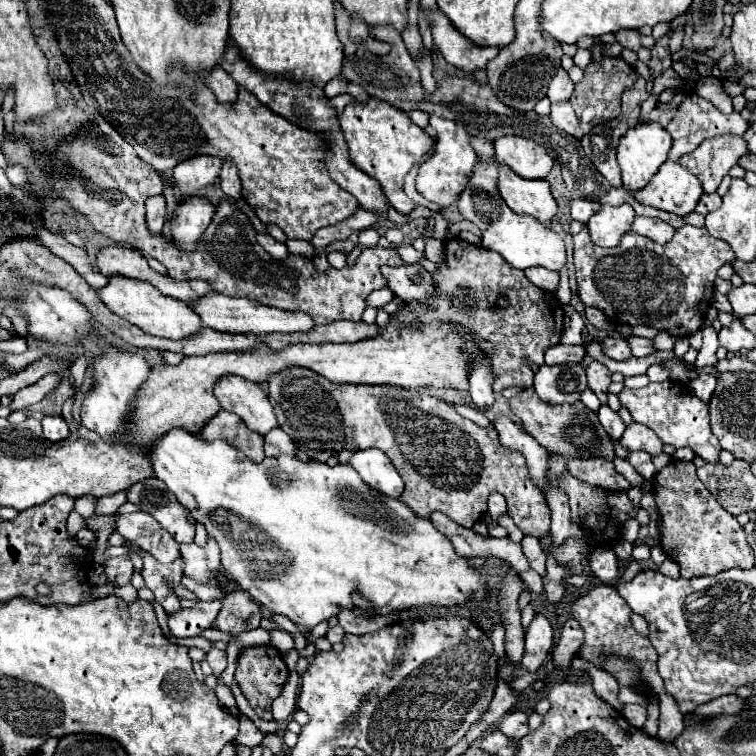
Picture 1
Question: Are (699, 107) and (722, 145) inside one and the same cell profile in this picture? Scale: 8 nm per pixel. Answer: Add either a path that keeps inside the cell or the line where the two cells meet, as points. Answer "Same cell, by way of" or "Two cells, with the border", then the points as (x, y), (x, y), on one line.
Two cells, with the border (679, 161), (682, 157), (693, 152), (701, 142), (709, 138), (726, 133), (744, 135)

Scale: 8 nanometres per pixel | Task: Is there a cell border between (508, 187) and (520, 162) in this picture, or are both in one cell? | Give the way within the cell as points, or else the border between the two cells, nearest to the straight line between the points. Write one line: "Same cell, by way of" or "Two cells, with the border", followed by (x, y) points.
Two cells, with the border (497, 163), (506, 164), (523, 178), (545, 179)

